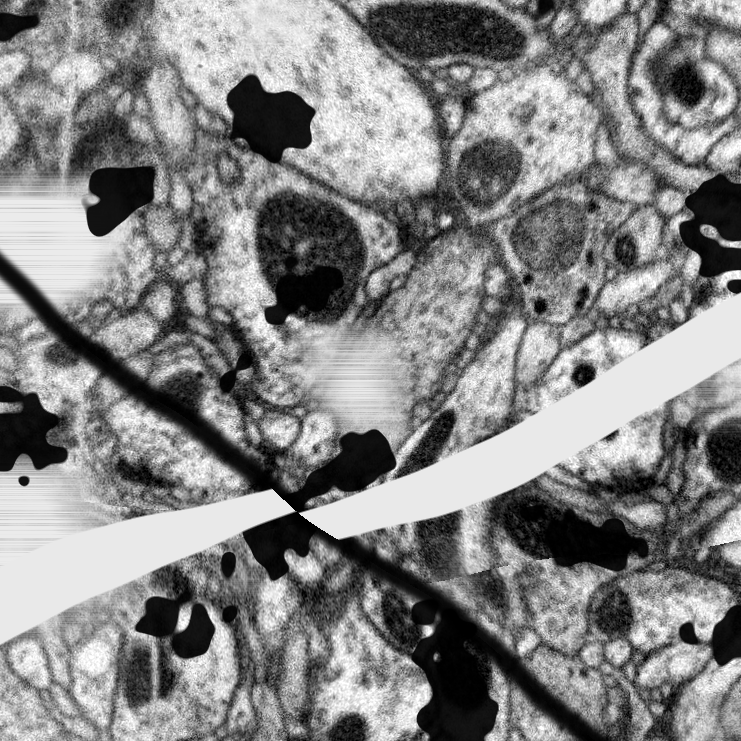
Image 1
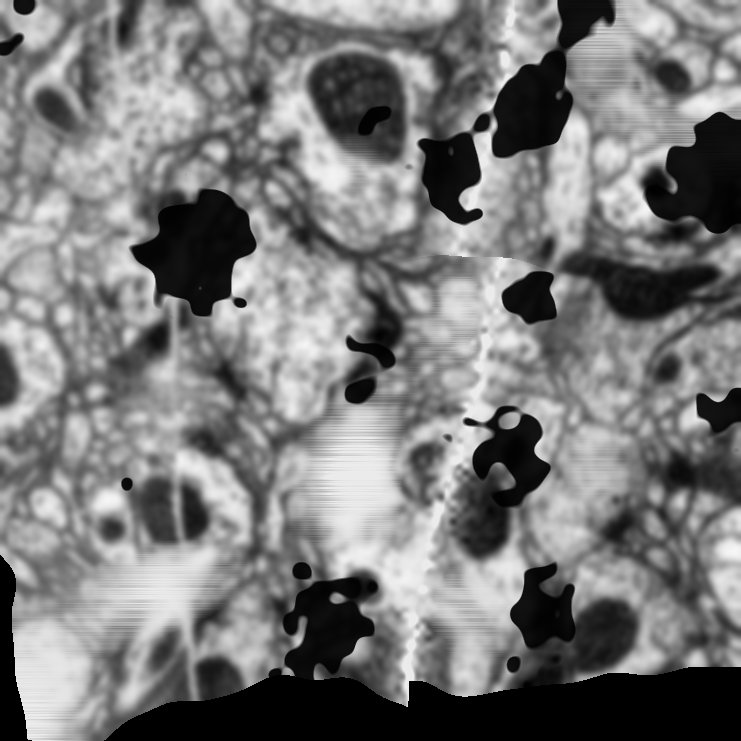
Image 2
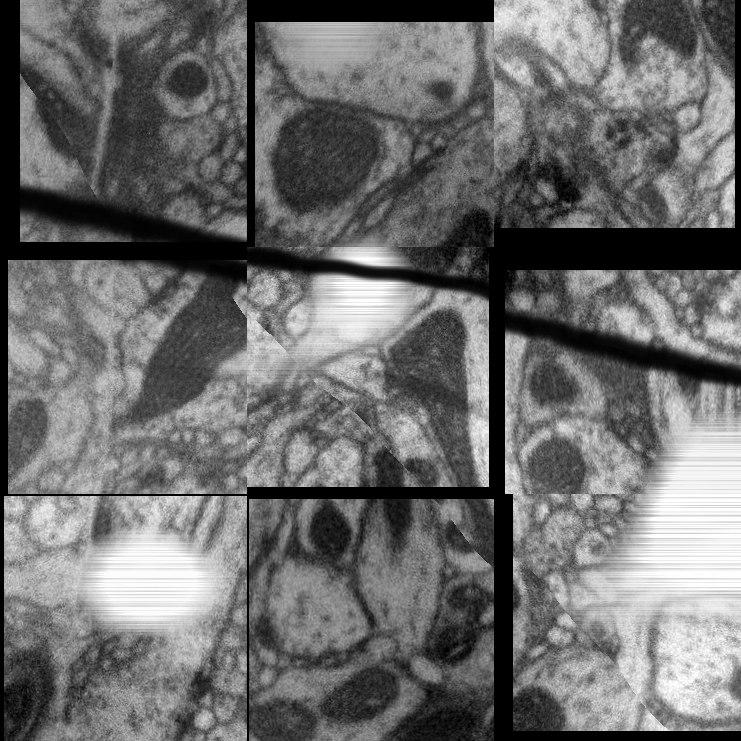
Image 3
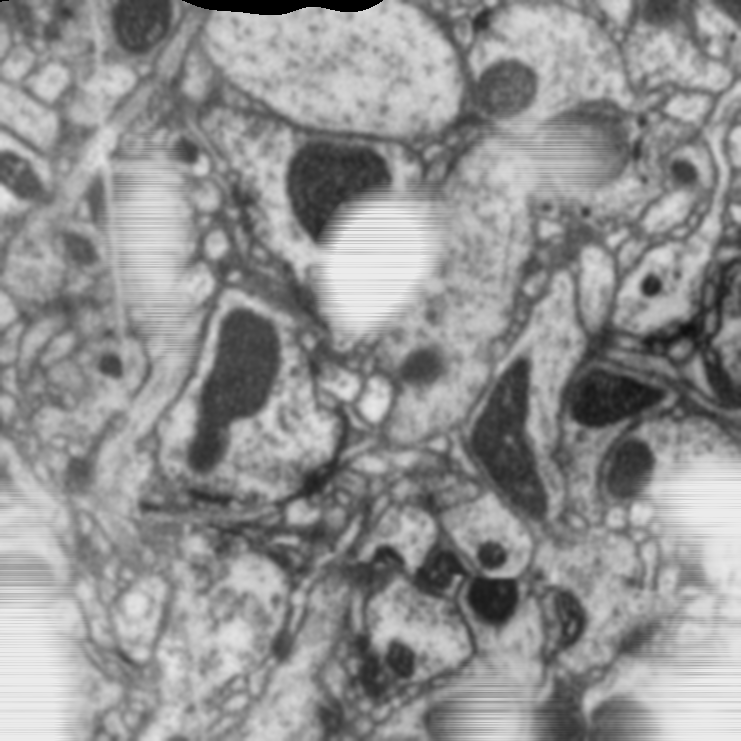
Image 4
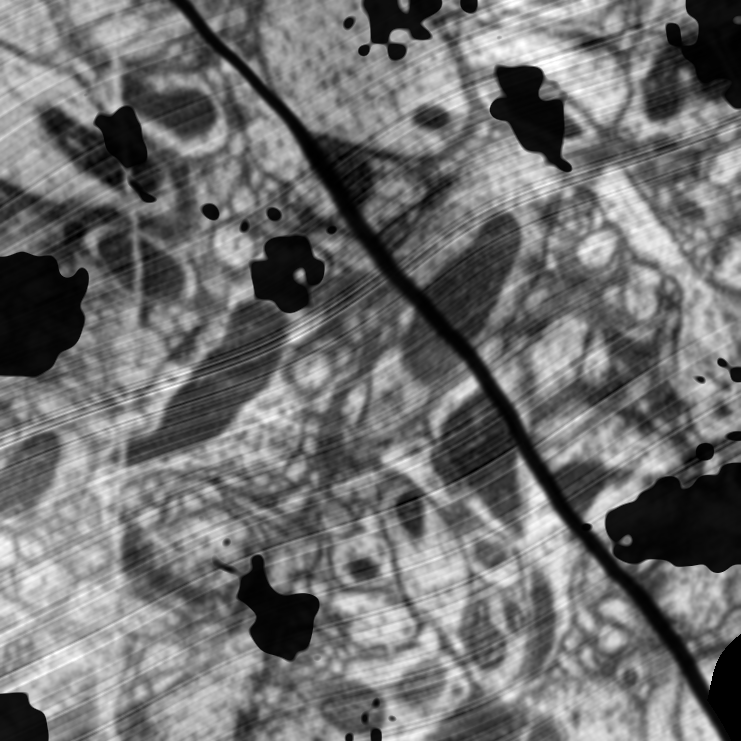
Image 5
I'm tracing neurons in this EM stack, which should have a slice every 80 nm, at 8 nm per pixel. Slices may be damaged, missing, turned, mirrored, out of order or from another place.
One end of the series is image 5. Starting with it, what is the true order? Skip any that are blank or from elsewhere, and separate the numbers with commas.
5, 3, 4, 1, 2

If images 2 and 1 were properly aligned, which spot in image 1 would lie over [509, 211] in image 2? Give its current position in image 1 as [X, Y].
[420, 379]

